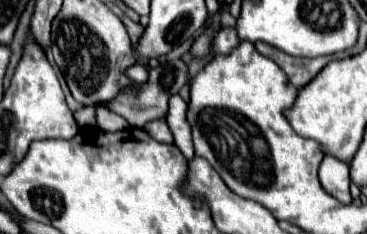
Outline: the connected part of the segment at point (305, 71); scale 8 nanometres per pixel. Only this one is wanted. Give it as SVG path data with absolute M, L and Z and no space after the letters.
M255 43L257 51L263 55L263 57L269 57L273 59L283 71L285 75L289 77L289 81L297 87L297 89L303 89L335 55L327 55L327 57L315 57L315 59L303 59L303 57L293 57L293 55L287 55L283 53L281 49L275 49L273 45L267 45L267 43Z

